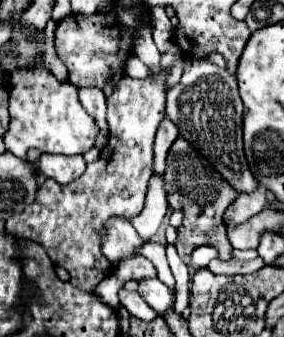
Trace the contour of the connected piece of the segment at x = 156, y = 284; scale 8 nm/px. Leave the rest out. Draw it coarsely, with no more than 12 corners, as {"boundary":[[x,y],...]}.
{"boundary":[[141,278],[137,292],[157,314],[173,308],[159,278]]}

